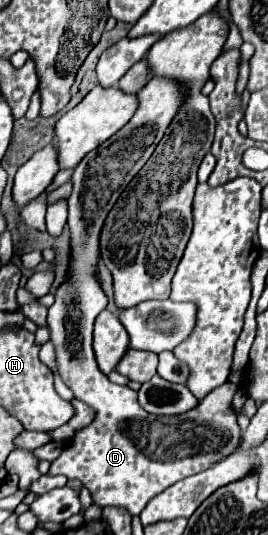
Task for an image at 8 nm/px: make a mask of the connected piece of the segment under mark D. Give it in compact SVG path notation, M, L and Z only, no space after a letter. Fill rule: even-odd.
M153 77L139 93L137 93L137 111L131 117L131 121L117 131L113 137L109 137L105 143L101 143L97 149L89 151L81 163L77 165L77 171L73 171L73 191L69 195L69 231L71 231L71 255L69 255L69 271L67 279L63 281L61 289L55 293L55 303L49 307L47 315L47 327L51 331L51 341L55 345L55 357L57 367L63 383L73 391L75 399L85 401L93 411L93 421L75 431L73 439L69 439L61 451L61 455L51 463L51 469L47 475L65 475L67 479L79 479L91 493L95 505L99 507L123 507L131 515L139 515L147 501L167 489L169 485L195 475L199 471L209 469L213 463L225 459L231 455L241 439L241 429L237 425L235 413L231 413L231 399L237 391L237 385L227 381L223 387L217 387L211 391L199 405L183 415L169 415L159 417L151 415L141 409L137 401L137 393L129 389L127 385L115 385L107 379L105 373L99 371L93 351L93 323L97 315L107 307L107 295L101 287L101 281L97 277L97 265L99 265L99 233L103 229L103 221L123 189L129 185L129 181L139 173L139 169L147 163L151 153L155 151L157 143L161 141L167 125L173 119L173 81L163 77Z

